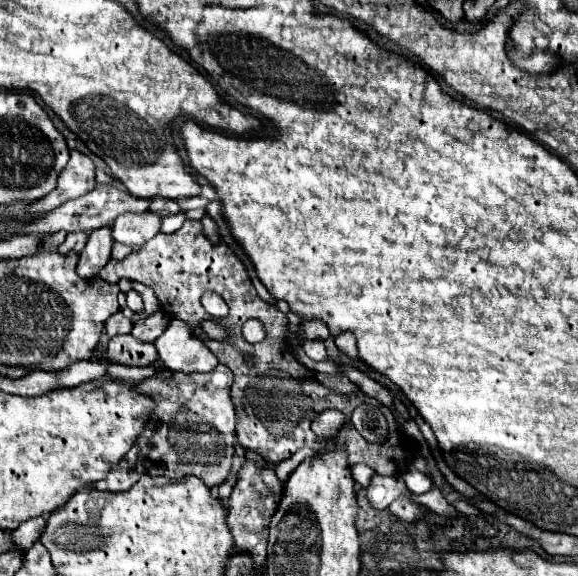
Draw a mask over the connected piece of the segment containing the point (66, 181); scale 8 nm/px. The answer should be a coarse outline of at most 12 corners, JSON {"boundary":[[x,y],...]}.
{"boundary":[[71,151],[57,189],[33,203],[29,213],[51,211],[93,191],[95,163]]}

